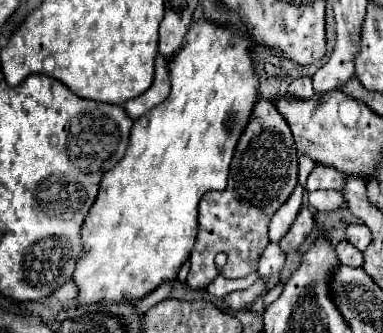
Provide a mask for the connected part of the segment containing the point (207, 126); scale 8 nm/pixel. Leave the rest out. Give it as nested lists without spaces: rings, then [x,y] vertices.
[[[205,19],[189,27],[183,47],[169,61],[169,97],[135,121],[129,149],[123,159],[105,173],[97,201],[91,205],[81,227],[83,255],[77,257],[71,277],[79,289],[79,305],[143,299],[161,283],[173,281],[179,267],[189,259],[197,237],[197,205],[203,193],[225,189],[235,145],[257,103],[259,79],[251,65],[249,45],[251,43],[239,39],[233,29],[213,25]]]

